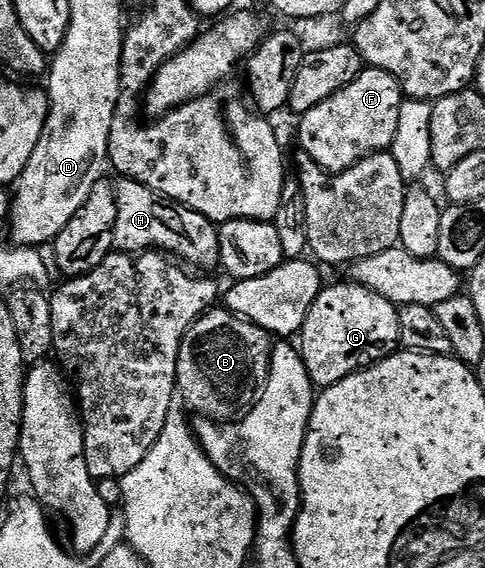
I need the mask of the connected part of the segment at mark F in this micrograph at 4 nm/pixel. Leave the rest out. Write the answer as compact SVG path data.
M365 67L364 72L350 82L350 86L338 90L338 94L326 98L326 102L320 102L314 110L299 117L303 155L325 172L335 174L350 170L375 152L391 149L398 134L398 116L405 99L394 74Z

